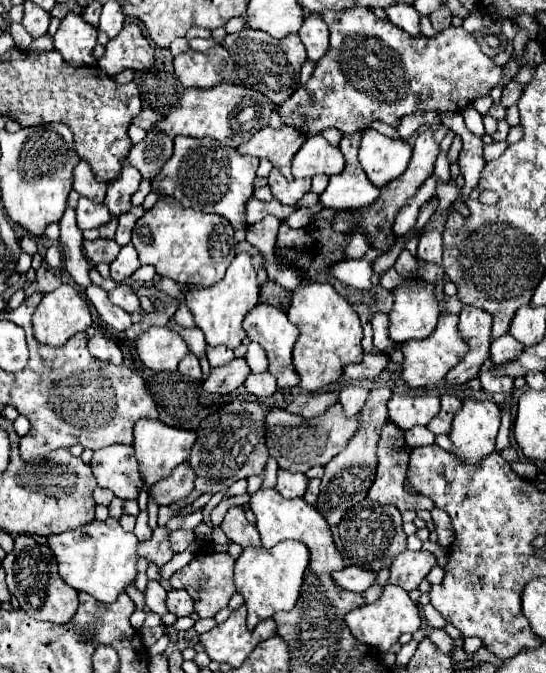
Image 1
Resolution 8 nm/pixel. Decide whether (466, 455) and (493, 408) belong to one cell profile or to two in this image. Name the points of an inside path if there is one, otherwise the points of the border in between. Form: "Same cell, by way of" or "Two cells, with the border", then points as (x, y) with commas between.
Same cell, by way of (476, 443)

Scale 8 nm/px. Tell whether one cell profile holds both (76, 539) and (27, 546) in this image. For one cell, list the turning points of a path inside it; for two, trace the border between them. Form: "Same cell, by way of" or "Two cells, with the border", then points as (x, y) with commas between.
Two cells, with the border (47, 543), (47, 546), (51, 548), (51, 552), (55, 555), (58, 562), (58, 571), (61, 578), (69, 586), (75, 587), (78, 593)

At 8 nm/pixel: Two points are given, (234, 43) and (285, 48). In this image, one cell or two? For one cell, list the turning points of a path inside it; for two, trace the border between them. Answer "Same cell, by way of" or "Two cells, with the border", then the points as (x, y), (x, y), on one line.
Same cell, by way of (259, 47)

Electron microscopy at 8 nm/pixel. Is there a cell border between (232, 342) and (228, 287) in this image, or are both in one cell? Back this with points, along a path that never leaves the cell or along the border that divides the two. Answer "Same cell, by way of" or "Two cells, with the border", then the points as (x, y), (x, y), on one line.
Same cell, by way of (233, 334)

